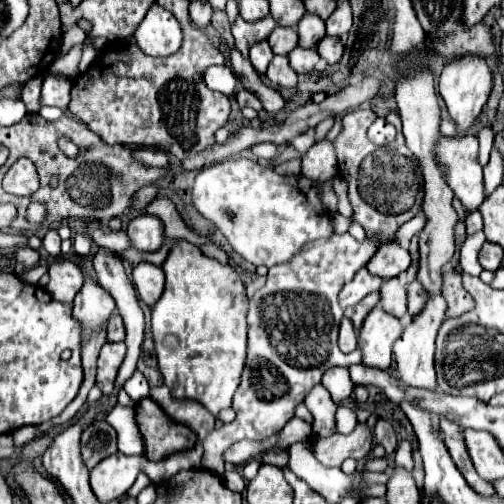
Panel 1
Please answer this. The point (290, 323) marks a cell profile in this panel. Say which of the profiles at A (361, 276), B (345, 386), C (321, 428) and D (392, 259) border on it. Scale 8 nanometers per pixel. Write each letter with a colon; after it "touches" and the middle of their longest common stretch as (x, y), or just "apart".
A: touches (344, 285)
B: touches (329, 368)
C: touches (307, 391)
D: touches (372, 255)

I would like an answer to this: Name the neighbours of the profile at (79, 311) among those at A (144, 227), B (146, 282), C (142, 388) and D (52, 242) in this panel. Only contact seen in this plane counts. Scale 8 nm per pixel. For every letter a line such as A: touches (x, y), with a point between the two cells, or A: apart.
A: apart
B: apart
C: apart
D: apart

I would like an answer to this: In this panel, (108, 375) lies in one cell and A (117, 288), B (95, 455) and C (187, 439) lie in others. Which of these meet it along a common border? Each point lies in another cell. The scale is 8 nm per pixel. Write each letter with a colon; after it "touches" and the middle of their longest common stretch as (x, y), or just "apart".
A: touches (120, 365)
B: apart
C: apart

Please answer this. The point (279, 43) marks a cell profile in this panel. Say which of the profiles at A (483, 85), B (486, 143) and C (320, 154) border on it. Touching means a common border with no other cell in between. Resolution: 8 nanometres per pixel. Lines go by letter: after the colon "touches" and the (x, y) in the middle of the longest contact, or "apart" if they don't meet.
A: apart
B: apart
C: apart

